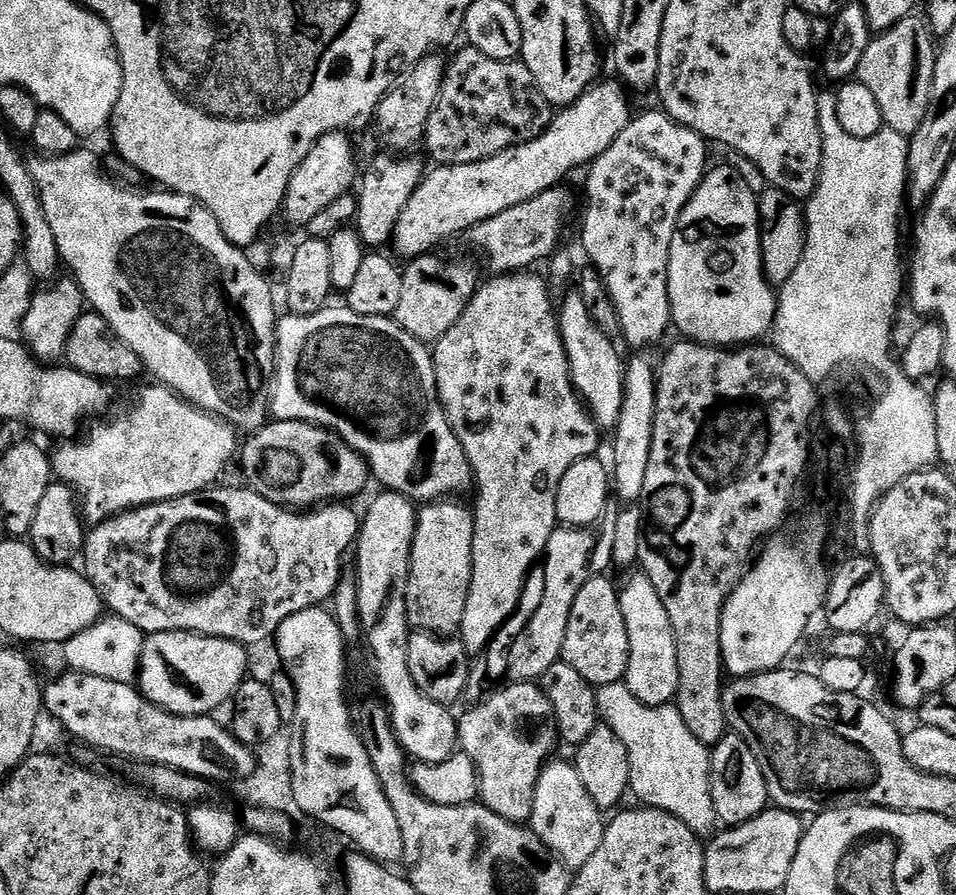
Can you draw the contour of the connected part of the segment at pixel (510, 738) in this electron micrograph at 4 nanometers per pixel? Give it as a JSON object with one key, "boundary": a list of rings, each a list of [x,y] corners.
{"boundary":[[[505,683],[496,693],[479,701],[472,709],[458,720],[458,748],[474,762],[480,775],[479,803],[494,814],[506,818],[515,824],[531,821],[534,810],[534,790],[545,764],[553,759],[552,752],[558,745],[556,719],[552,713],[550,700],[540,689],[539,683]]]}

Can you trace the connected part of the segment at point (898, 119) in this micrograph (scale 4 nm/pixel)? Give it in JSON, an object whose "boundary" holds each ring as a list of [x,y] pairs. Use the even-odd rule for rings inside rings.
{"boundary":[[[913,14],[902,18],[898,26],[873,35],[872,41],[866,46],[866,54],[862,54],[862,62],[858,66],[856,76],[862,86],[867,86],[878,101],[878,110],[882,110],[884,127],[909,138],[916,133],[918,126],[926,118],[926,110],[930,106],[930,86],[934,82],[934,66],[936,65],[937,45],[932,45],[934,39],[925,17]]]}

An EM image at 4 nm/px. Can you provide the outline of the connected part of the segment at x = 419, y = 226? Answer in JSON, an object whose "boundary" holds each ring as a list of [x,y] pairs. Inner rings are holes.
{"boundary":[[[601,79],[587,92],[582,93],[574,103],[561,107],[553,115],[548,129],[530,142],[519,144],[510,150],[502,150],[502,154],[486,158],[482,162],[442,164],[433,167],[433,172],[431,169],[420,181],[410,202],[406,202],[394,226],[390,244],[391,247],[396,247],[395,255],[415,258],[435,253],[436,247],[446,243],[451,236],[463,237],[474,226],[502,214],[502,210],[510,210],[510,206],[522,206],[522,202],[530,202],[530,198],[538,198],[538,194],[563,185],[565,183],[563,180],[575,168],[587,169],[588,165],[594,163],[603,152],[610,150],[614,138],[618,138],[618,134],[622,134],[622,130],[626,130],[628,123],[634,119],[634,111],[632,112],[631,106],[628,105],[629,93],[619,79],[611,79]]]}

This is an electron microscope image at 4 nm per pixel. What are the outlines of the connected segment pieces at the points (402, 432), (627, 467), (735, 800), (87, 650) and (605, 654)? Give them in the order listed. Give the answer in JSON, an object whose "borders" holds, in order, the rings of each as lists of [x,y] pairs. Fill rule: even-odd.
{"borders":[[[[326,306],[320,312],[315,312],[309,316],[294,316],[284,314],[279,317],[276,325],[276,366],[274,369],[274,381],[276,389],[270,392],[270,412],[278,420],[301,420],[307,424],[317,424],[319,428],[324,428],[327,432],[333,432],[341,440],[345,440],[348,445],[368,463],[371,475],[387,491],[397,492],[407,496],[413,502],[435,502],[445,498],[455,497],[455,492],[464,492],[469,487],[473,487],[473,473],[471,464],[464,453],[459,438],[454,434],[452,422],[444,412],[444,407],[440,401],[440,395],[436,389],[436,371],[432,361],[432,352],[429,345],[423,340],[414,338],[402,326],[397,324],[395,319],[386,316],[359,316],[354,314],[346,306],[332,308]]],[[[629,359],[624,373],[624,401],[620,417],[614,429],[616,441],[612,444],[610,476],[620,487],[620,496],[624,502],[636,502],[644,496],[646,466],[650,466],[650,446],[654,438],[654,414],[656,413],[657,373],[644,360]]],[[[729,734],[716,743],[710,755],[710,794],[714,798],[717,821],[724,826],[735,826],[750,822],[758,814],[762,814],[769,807],[770,797],[762,766],[758,758],[754,758],[754,750],[746,746],[742,737]]],[[[105,615],[94,626],[82,630],[74,638],[70,638],[62,646],[64,660],[69,669],[82,674],[94,674],[98,678],[110,678],[110,682],[132,684],[140,674],[140,655],[144,649],[146,633],[138,630],[138,626],[130,626],[130,622],[119,616]]],[[[607,575],[595,576],[582,586],[578,598],[574,598],[574,610],[570,610],[570,626],[566,626],[566,642],[564,643],[563,660],[586,682],[594,686],[609,684],[610,682],[621,682],[628,675],[628,655],[630,654],[630,638],[626,634],[626,618],[622,618],[622,606],[620,605],[620,593],[617,585],[608,581]]]]}

